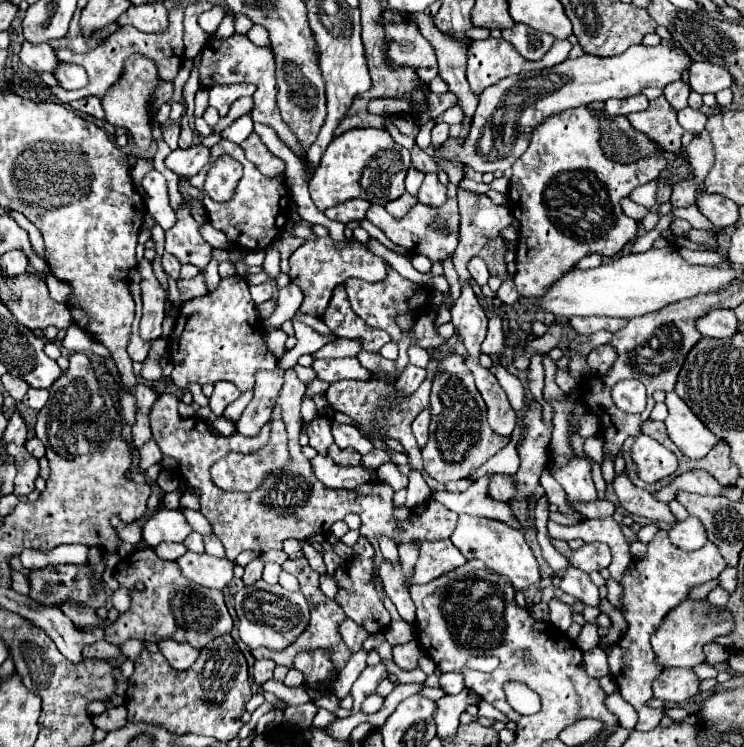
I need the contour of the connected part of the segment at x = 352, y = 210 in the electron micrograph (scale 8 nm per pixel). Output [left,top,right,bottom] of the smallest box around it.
[325,199,369,223]

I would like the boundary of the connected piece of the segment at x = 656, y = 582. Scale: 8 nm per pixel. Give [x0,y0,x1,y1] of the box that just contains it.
[607,531,725,731]

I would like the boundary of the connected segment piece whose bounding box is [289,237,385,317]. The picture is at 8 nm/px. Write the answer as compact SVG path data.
M321 237L317 241L305 241L291 257L289 257L289 277L303 291L305 299L301 311L313 317L321 317L331 301L331 293L335 285L345 283L349 277L365 279L365 281L381 281L385 277L385 261L371 255L361 243L337 243L331 237Z

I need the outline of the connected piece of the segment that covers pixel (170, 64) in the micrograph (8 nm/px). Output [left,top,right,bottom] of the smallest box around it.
[51,7,185,103]

